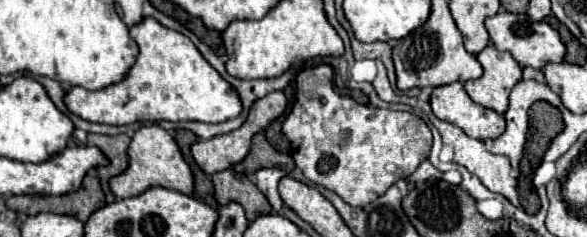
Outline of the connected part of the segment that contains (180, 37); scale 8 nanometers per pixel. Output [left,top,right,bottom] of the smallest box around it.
[63,18,241,126]

